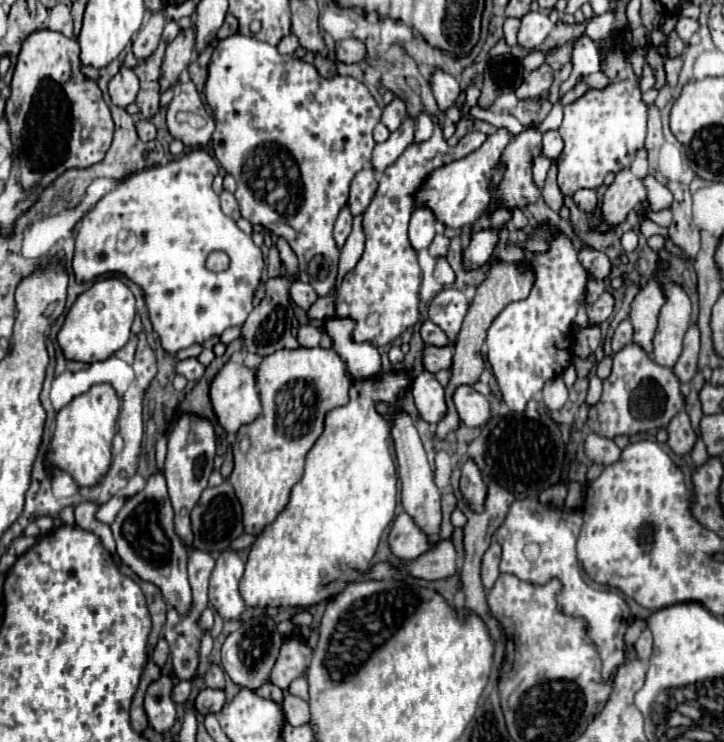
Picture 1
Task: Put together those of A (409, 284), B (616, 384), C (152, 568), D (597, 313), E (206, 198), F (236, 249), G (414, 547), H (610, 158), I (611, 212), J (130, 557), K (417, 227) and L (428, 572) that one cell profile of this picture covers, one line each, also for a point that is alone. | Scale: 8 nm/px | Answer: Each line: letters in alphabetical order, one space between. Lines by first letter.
A
B
C J
D
E F
G
H
I
K
L

